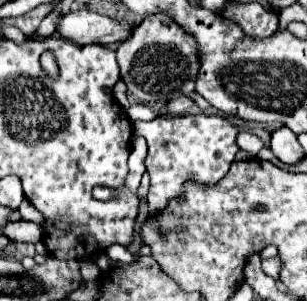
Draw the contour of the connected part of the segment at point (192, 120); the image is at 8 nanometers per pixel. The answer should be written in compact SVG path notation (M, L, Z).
M189 113L177 117L155 117L153 121L133 121L135 135L143 135L149 145L145 167L151 175L149 187L149 213L159 213L169 199L183 195L183 183L193 177L199 185L213 185L229 171L229 165L235 159L237 147L237 129L219 115Z

